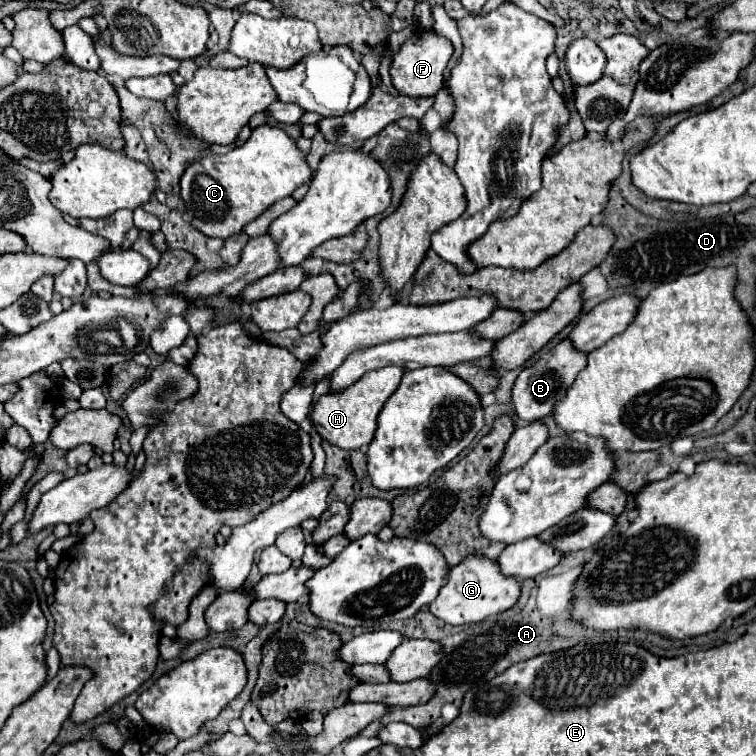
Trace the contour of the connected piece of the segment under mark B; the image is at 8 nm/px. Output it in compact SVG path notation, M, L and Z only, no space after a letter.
M571 340L559 342L551 352L547 352L541 360L537 360L533 366L525 368L517 376L515 386L513 386L515 414L525 422L533 422L553 412L553 406L565 398L567 388L575 382L579 370L583 370L585 366L587 366L587 352L575 350Z

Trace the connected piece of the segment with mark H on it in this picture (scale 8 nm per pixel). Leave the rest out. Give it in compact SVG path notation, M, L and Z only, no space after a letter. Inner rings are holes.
M385 366L363 374L363 378L355 382L351 388L347 388L343 394L323 394L311 412L311 420L319 436L343 450L365 450L375 436L377 416L383 410L389 396L399 388L401 376L403 370L399 370L399 366Z

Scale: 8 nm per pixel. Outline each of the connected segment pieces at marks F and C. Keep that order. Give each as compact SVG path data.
M419 28L409 40L405 40L405 44L393 56L393 66L391 66L393 86L401 94L413 96L413 98L435 96L443 84L443 70L449 64L453 52L455 52L455 48L453 48L449 38L435 32L433 28L429 28L429 30Z
M263 124L251 132L251 138L245 144L233 148L231 152L203 156L201 160L189 164L181 176L181 198L185 200L185 210L191 218L191 224L199 232L203 232L205 236L225 240L231 238L233 234L239 234L245 224L253 222L277 200L291 196L293 190L297 190L301 184L309 184L311 180L313 168L307 162L307 154L297 148L295 140L291 140L281 128Z

